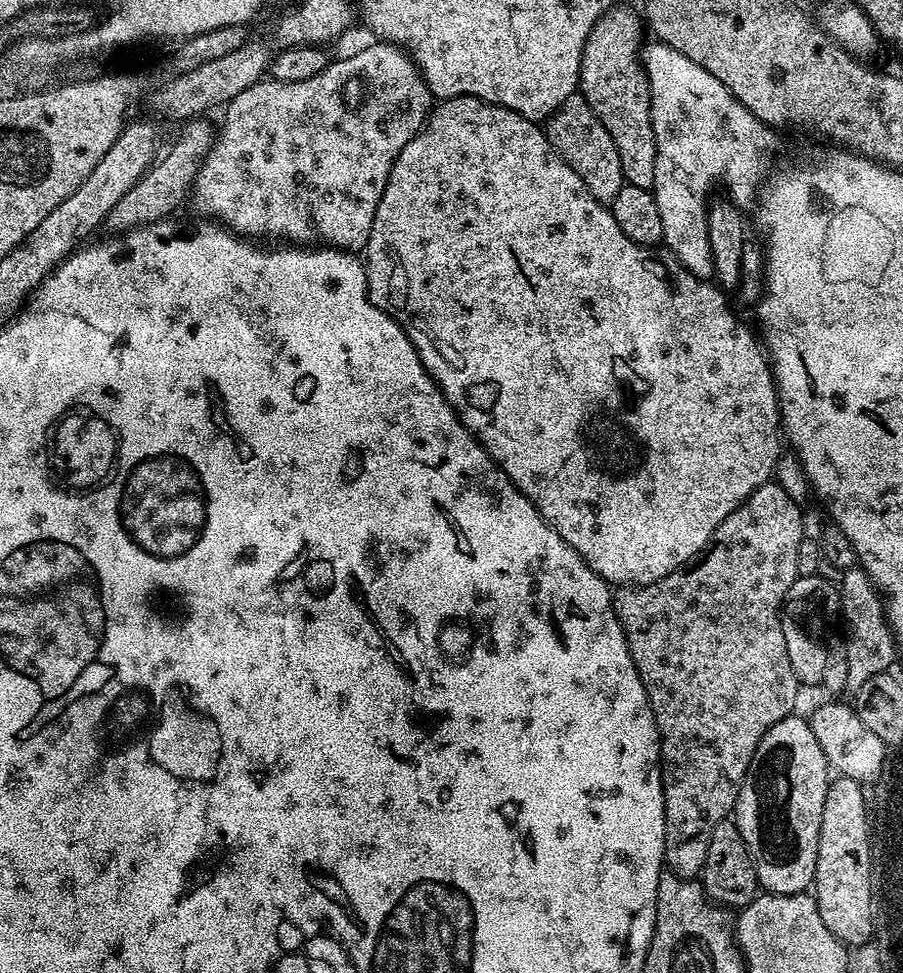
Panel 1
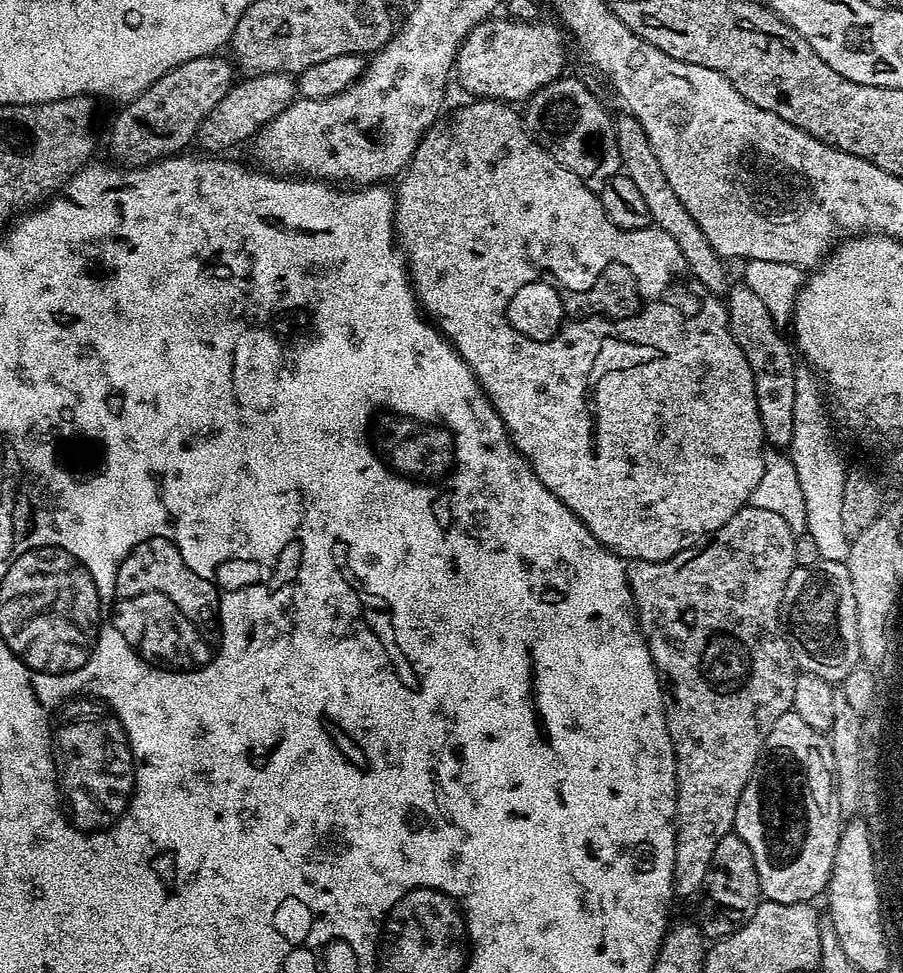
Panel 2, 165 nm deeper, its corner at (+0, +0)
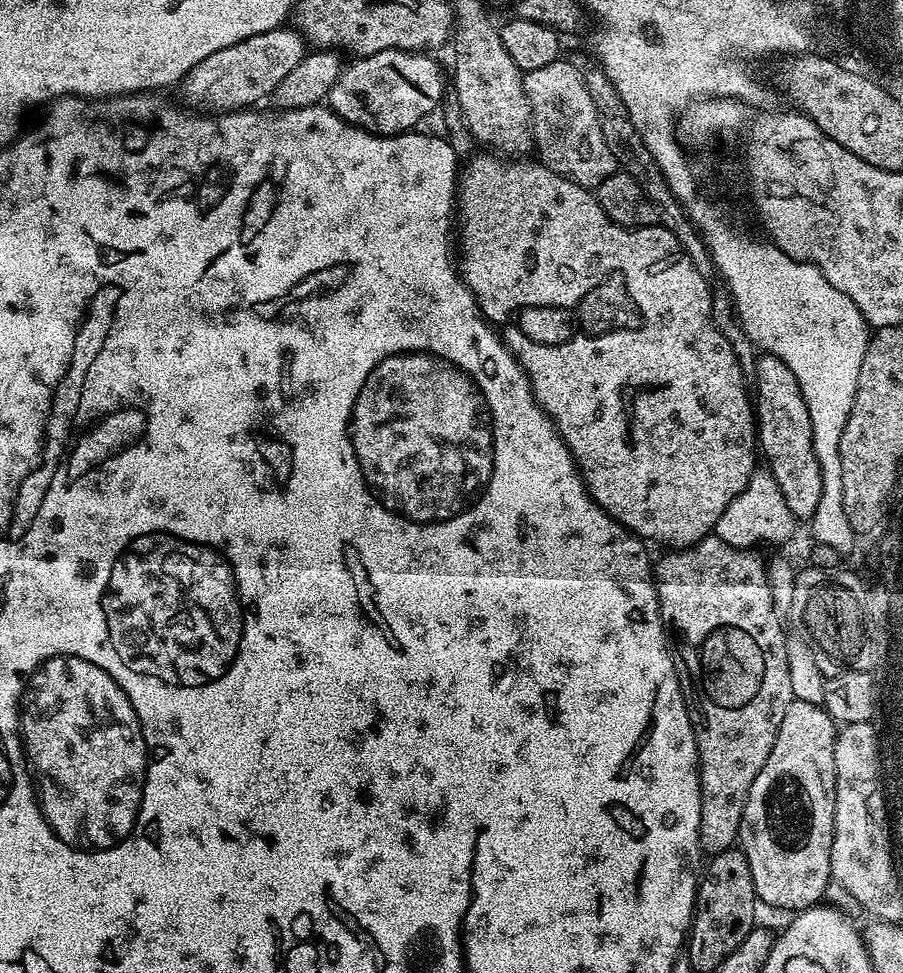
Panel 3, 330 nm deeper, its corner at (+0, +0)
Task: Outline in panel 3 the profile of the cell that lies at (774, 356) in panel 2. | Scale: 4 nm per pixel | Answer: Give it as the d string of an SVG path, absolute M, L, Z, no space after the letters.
M767 354L757 355L754 385L754 419L758 448L766 468L778 484L790 512L797 521L811 521L818 501L822 498L822 470L814 454L814 430L810 410L800 389L794 370L782 358Z

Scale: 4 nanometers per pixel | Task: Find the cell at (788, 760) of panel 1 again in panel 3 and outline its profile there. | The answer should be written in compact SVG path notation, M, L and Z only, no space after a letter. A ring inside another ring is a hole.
M793 699L790 710L786 710L786 718L782 718L782 726L778 726L776 741L770 750L769 756L766 758L766 766L762 766L762 770L758 770L758 778L754 778L756 788L750 786L748 800L744 804L748 807L748 816L742 816L740 819L744 823L744 836L738 840L738 844L740 848L748 844L748 851L743 854L746 859L752 856L750 874L756 872L754 890L756 891L756 899L761 905L769 904L772 908L785 908L788 914L795 914L804 911L805 908L817 907L825 899L824 891L827 889L829 881L832 880L830 850L832 849L832 835L834 834L834 802L836 801L834 746L836 745L837 731L838 725L836 721L829 718L828 713L824 711L821 705ZM752 820L756 820L756 836L752 836Z

